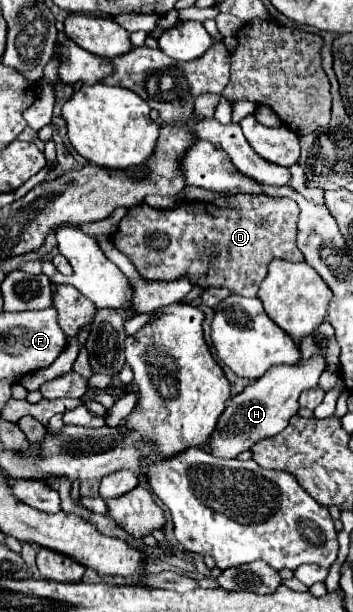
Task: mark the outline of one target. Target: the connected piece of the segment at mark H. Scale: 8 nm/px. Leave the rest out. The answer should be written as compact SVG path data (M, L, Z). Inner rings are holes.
M316 354L308 360L300 360L294 366L278 364L272 366L264 376L248 384L238 396L234 396L222 418L218 420L218 430L214 432L214 438L210 438L208 452L220 458L236 458L240 452L250 450L250 446L262 438L270 438L278 432L282 432L290 418L298 412L298 398L304 390L316 388L320 374L328 368L328 360L322 354Z

